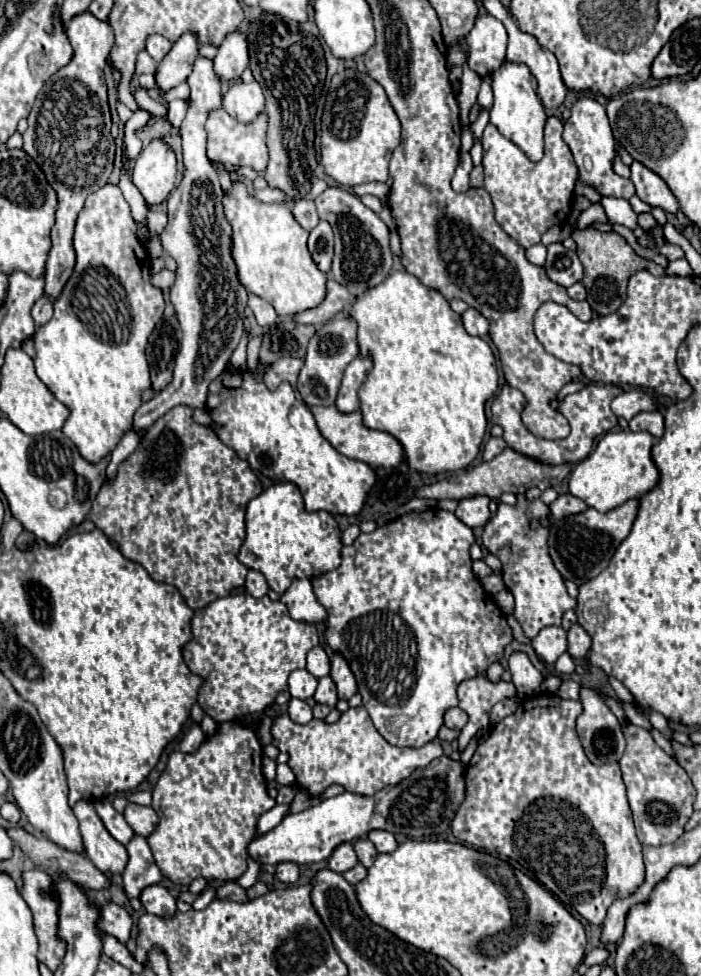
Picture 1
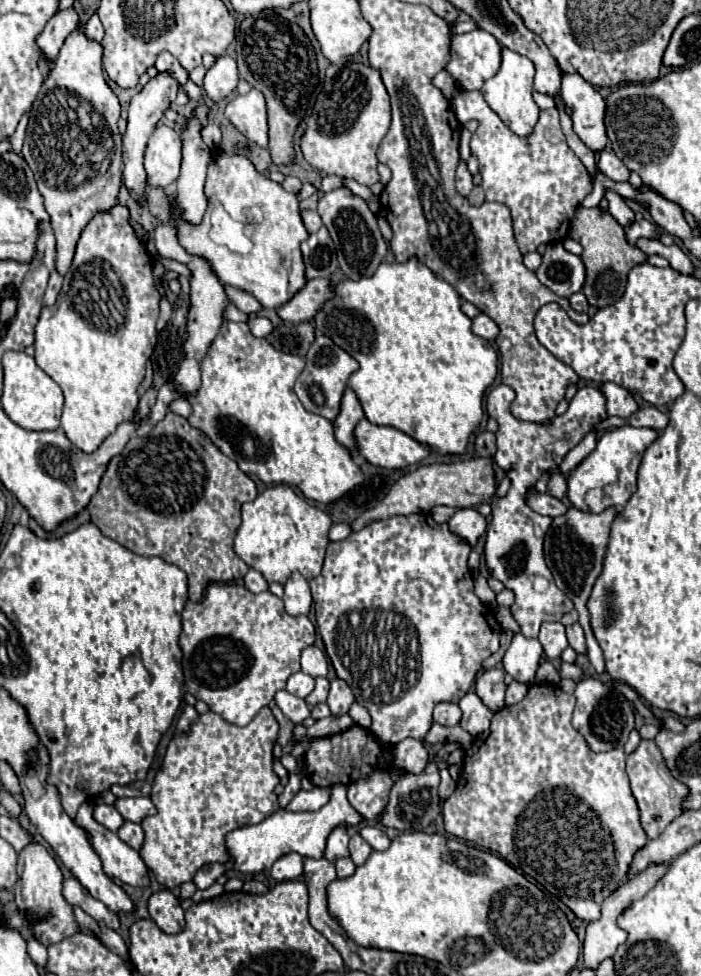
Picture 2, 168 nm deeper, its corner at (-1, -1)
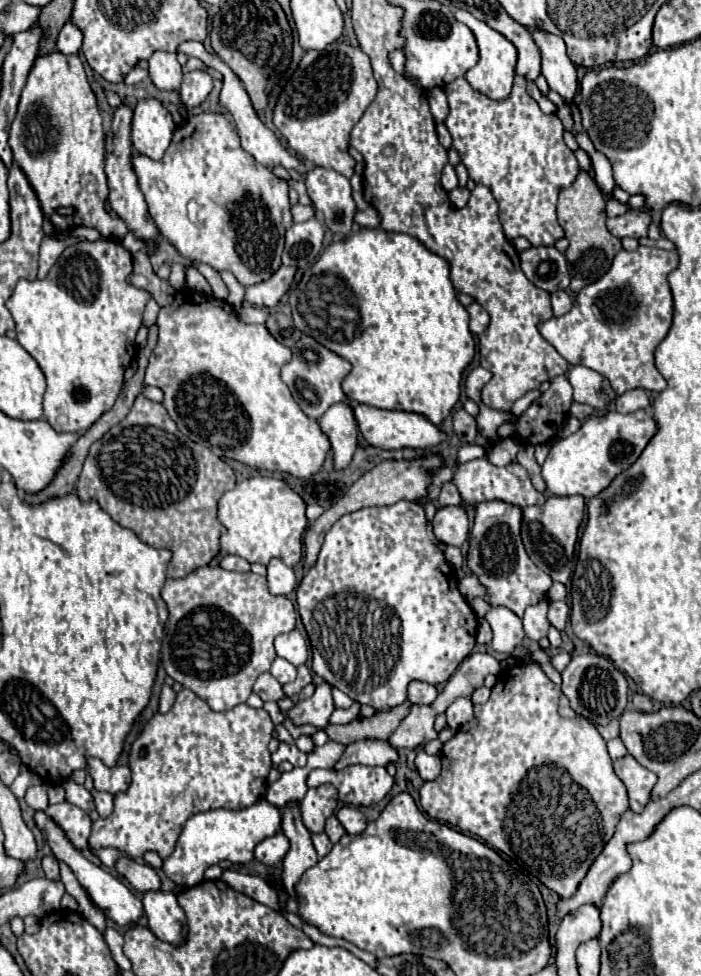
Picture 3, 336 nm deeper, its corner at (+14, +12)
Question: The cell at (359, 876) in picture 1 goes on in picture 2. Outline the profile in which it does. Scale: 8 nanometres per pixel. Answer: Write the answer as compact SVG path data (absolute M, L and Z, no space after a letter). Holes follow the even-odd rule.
M349 857L337 859L335 867L337 867L337 877L347 877L347 875L353 875L353 871L355 871L355 863Z

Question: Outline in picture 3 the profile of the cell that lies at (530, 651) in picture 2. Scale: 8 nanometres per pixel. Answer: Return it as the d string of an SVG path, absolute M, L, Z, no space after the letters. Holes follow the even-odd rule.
M496 606L486 614L486 620L492 626L494 638L492 638L492 648L502 654L512 654L516 646L524 640L524 628L522 620L508 608Z

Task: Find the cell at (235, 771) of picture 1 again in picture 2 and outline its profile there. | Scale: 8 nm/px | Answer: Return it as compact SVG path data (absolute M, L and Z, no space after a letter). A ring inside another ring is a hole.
M263 707L263 711L259 711L259 715L245 727L235 727L215 713L203 713L189 727L189 731L179 731L171 739L151 791L151 801L155 803L157 813L143 817L141 827L145 831L145 839L139 849L147 869L155 873L161 885L167 889L179 887L181 883L191 881L199 867L207 863L223 863L223 859L227 859L223 835L235 827L261 823L267 817L267 813L257 809L261 799L269 799L273 803L273 811L279 807L275 795L279 777L273 771L273 745L277 741L277 731L277 719L269 707Z

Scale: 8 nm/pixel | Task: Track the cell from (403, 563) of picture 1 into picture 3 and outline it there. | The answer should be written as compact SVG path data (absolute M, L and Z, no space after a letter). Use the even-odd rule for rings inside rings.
M400 500L400 502L390 504L390 506L362 508L362 510L352 512L352 514L342 516L330 528L330 532L324 538L324 544L322 544L322 550L318 554L316 564L304 572L304 578L298 584L298 590L296 590L296 594L298 594L298 612L300 612L300 618L304 622L304 628L308 632L310 644L312 644L312 670L318 676L322 676L326 682L330 682L334 688L348 694L354 702L368 704L376 712L390 710L390 708L396 708L402 702L406 702L408 684L412 680L420 680L420 682L426 682L426 684L446 682L454 674L458 664L472 652L472 648L476 644L476 614L468 606L466 598L460 594L456 572L446 562L446 556L444 556L444 552L440 550L438 544L440 542L434 536L434 530L430 526L430 522L426 520L426 512L418 502Z

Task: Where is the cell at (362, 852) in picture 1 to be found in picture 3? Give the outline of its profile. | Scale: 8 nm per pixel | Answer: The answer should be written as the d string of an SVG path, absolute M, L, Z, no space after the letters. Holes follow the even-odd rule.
M330 816L330 818L326 820L326 834L328 834L328 838L330 838L334 844L346 834L346 830L340 826L340 822L338 822L336 816Z

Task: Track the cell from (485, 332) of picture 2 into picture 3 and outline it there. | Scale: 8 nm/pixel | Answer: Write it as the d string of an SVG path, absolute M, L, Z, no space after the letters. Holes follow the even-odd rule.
M472 302L466 310L470 314L470 332L472 334L484 332L486 326L488 326L488 312L478 302Z

